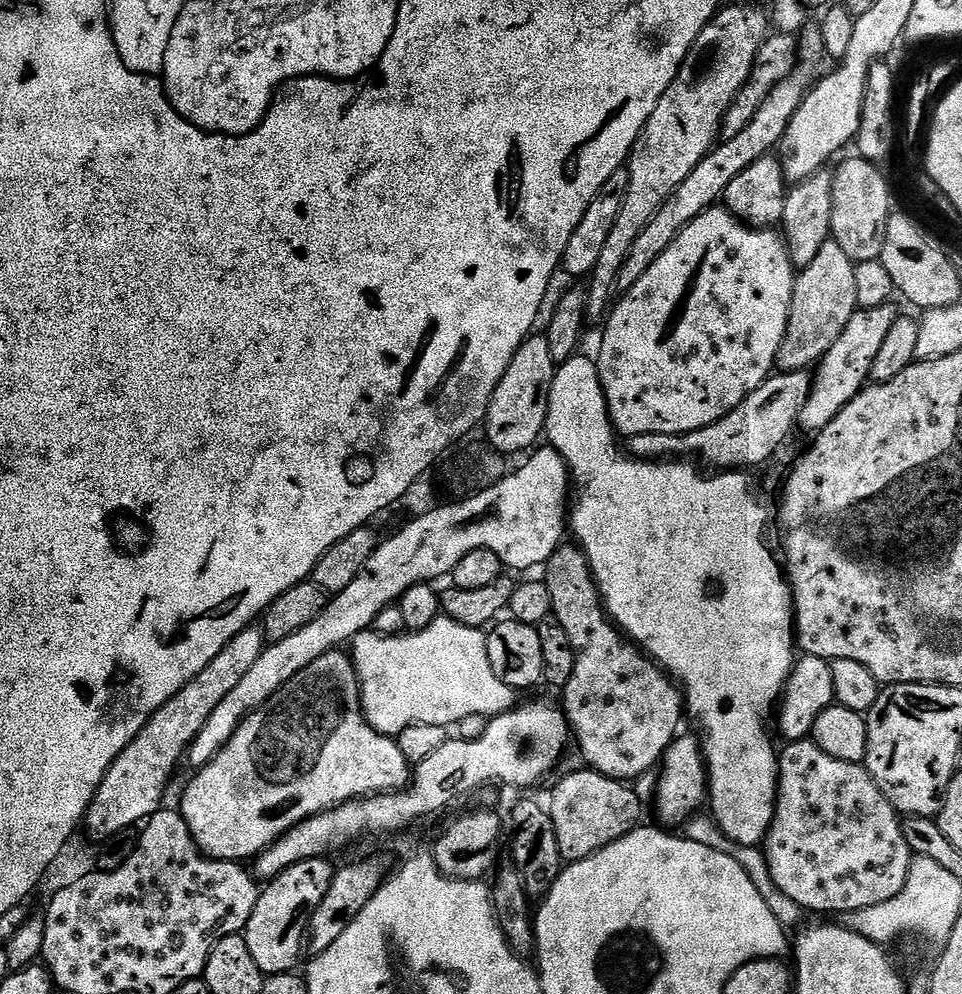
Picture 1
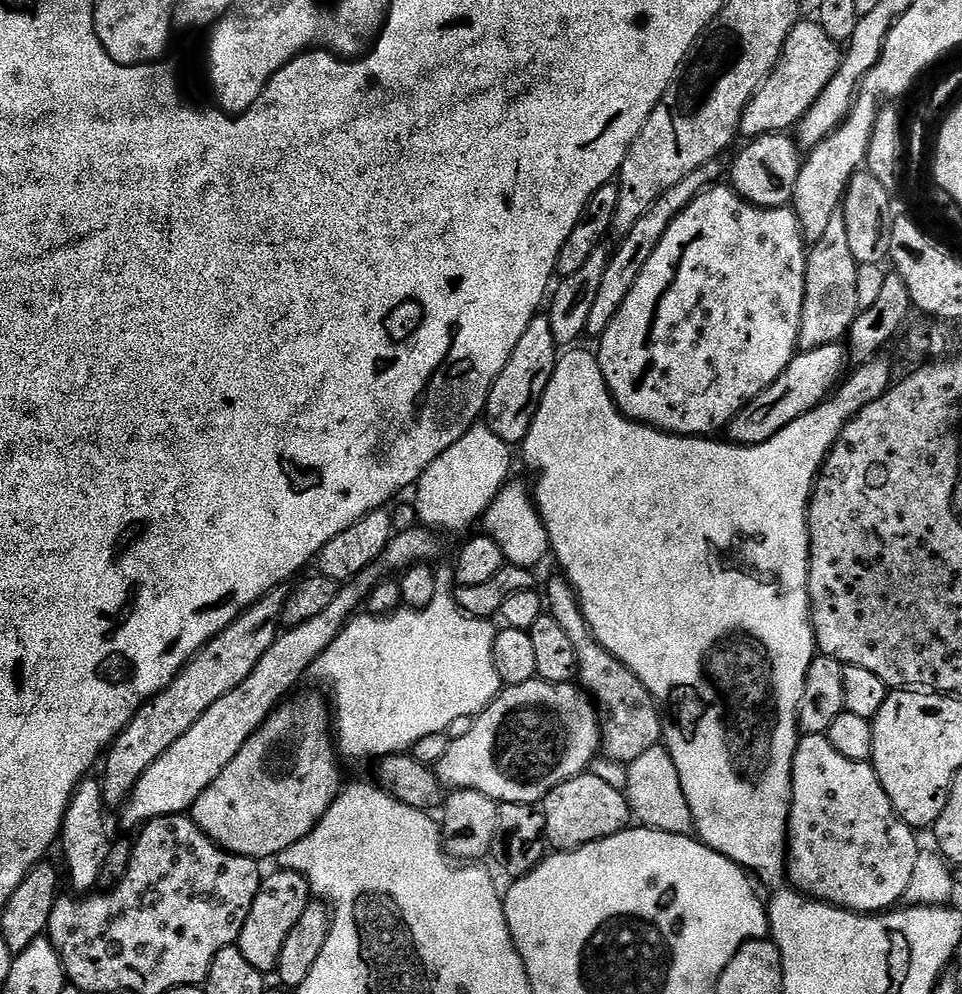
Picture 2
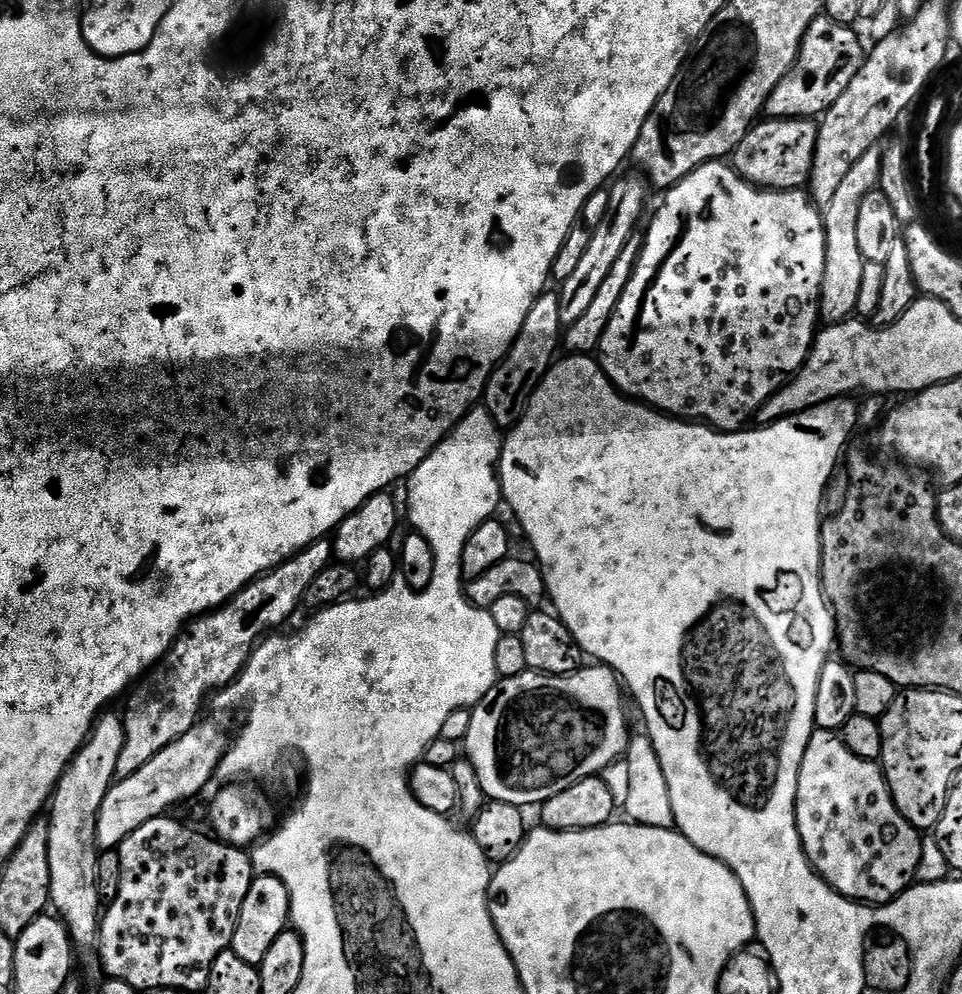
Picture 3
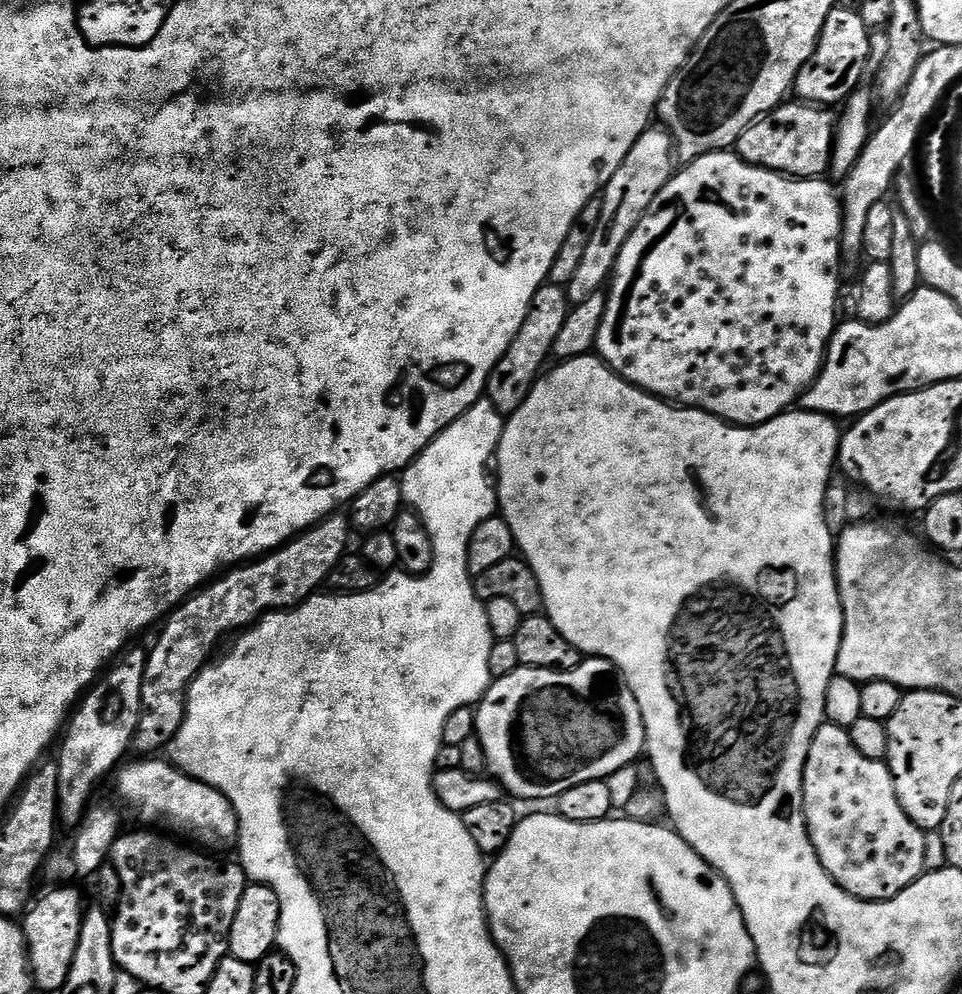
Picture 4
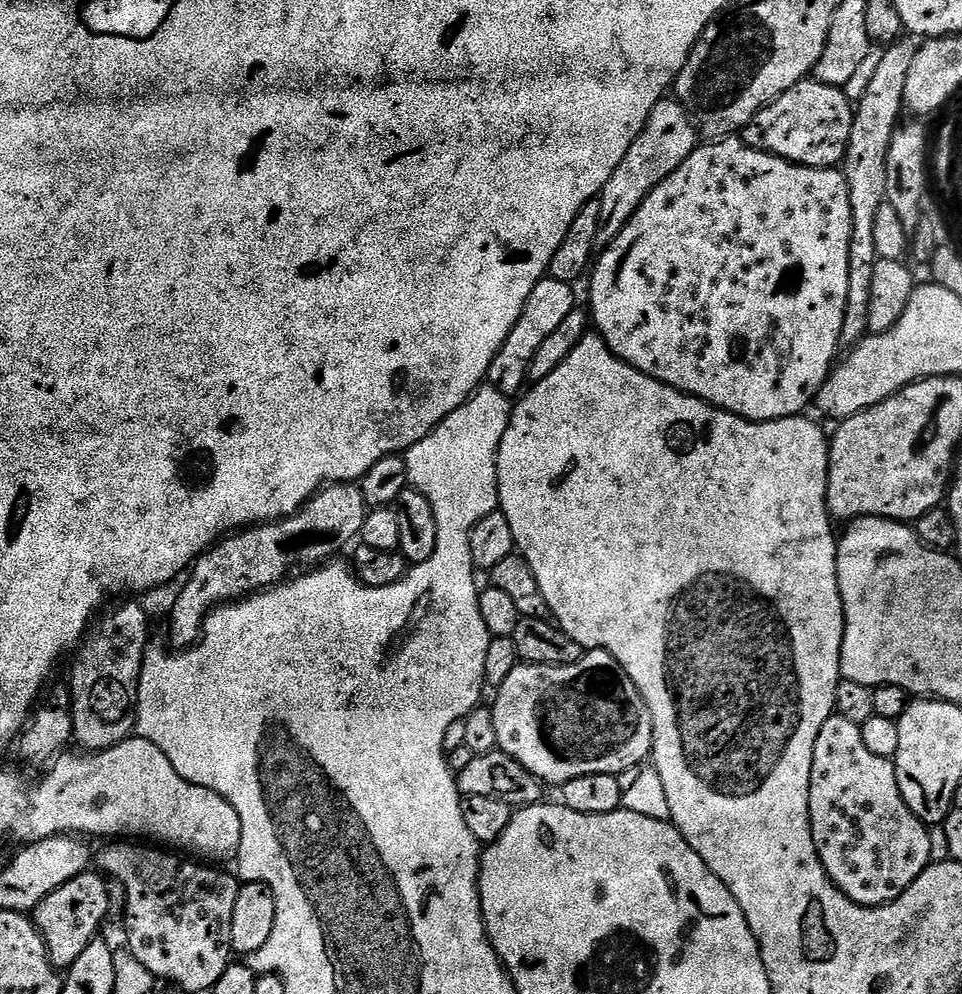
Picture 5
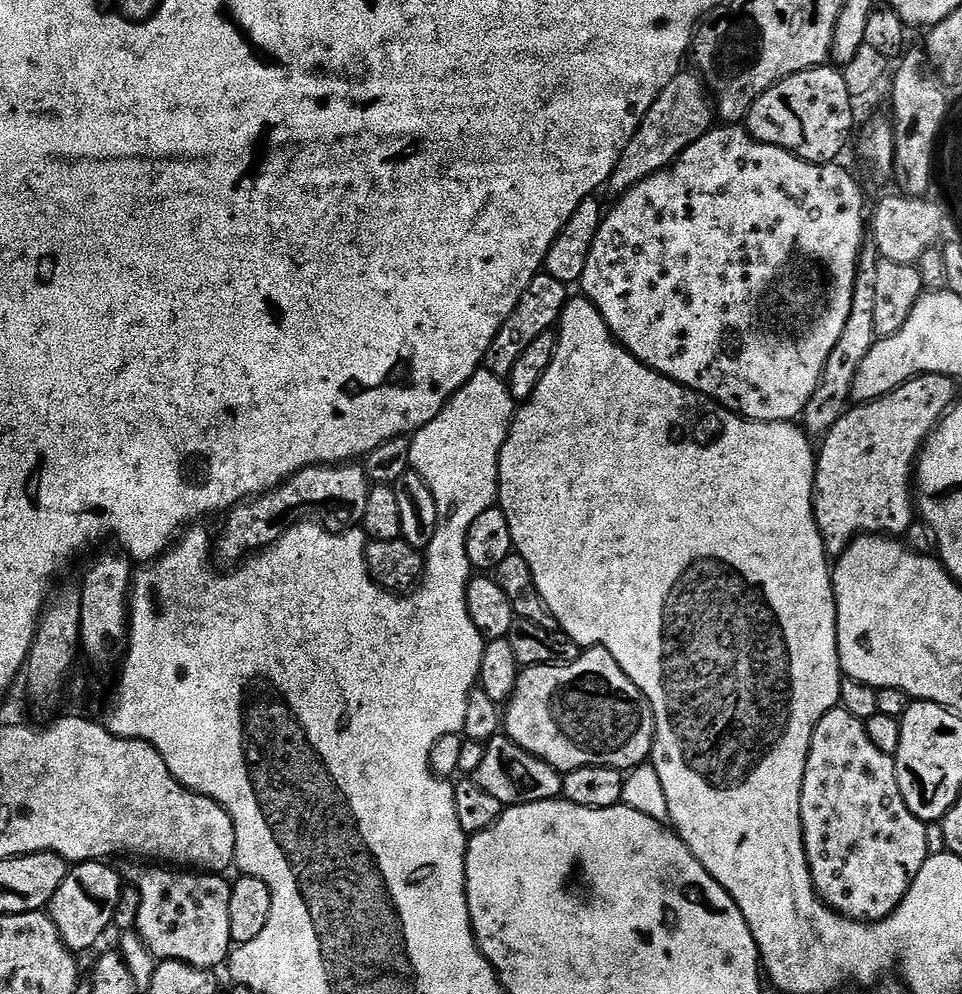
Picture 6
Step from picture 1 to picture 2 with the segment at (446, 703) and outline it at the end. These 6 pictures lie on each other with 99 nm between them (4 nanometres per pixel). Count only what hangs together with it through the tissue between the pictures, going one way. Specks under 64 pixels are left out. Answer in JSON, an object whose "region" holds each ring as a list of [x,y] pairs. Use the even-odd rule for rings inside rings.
{"region":[[[437,594],[425,608],[401,607],[393,616],[357,615],[348,621],[347,626],[340,631],[338,638],[330,642],[328,649],[312,663],[311,675],[316,675],[324,684],[332,687],[332,704],[336,707],[336,732],[334,728],[334,744],[341,757],[349,756],[352,760],[372,760],[385,756],[407,753],[422,738],[430,734],[447,732],[450,722],[459,716],[477,717],[481,711],[496,699],[502,688],[502,681],[496,675],[494,666],[494,642],[496,641],[497,625],[492,625],[491,619],[477,620],[474,616],[467,616],[461,608],[456,606],[455,595]]]}

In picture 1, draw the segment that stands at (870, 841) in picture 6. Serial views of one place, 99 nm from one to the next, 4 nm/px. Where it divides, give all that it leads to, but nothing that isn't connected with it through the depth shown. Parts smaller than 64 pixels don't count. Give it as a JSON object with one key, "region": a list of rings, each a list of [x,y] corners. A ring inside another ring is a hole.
{"region":[[[811,738],[783,745],[780,757],[780,785],[776,791],[776,809],[762,851],[768,873],[805,913],[857,912],[866,906],[887,902],[906,886],[906,874],[912,865],[912,851],[904,837],[904,826],[891,802],[878,790],[874,778],[863,764],[830,758]]]}

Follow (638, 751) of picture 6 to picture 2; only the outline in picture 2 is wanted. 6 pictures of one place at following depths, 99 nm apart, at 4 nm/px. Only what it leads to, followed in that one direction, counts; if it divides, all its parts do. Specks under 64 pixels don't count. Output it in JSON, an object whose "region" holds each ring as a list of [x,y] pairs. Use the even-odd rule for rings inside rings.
{"region":[[[539,678],[535,680],[527,680],[521,684],[509,684],[497,695],[496,699],[481,711],[480,715],[475,717],[472,722],[470,734],[466,734],[462,738],[451,741],[449,743],[446,754],[440,759],[440,763],[435,765],[434,771],[440,777],[441,785],[448,790],[459,790],[462,788],[473,788],[482,794],[486,794],[492,800],[509,804],[510,802],[518,802],[519,804],[539,805],[543,801],[544,795],[550,790],[554,790],[554,786],[562,786],[562,782],[566,782],[575,776],[585,775],[589,771],[588,768],[595,758],[596,752],[601,751],[602,737],[600,735],[600,718],[598,709],[590,699],[587,692],[581,690],[575,683],[555,684],[554,682],[546,682]]]}

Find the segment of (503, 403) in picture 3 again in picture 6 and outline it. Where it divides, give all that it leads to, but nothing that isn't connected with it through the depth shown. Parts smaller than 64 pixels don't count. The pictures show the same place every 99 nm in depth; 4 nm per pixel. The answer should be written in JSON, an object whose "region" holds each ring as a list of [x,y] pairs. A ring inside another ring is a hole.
{"region":[[[547,274],[535,276],[530,286],[526,286],[522,298],[518,298],[518,306],[514,306],[514,310],[506,318],[502,330],[498,330],[490,350],[484,355],[483,367],[496,376],[508,377],[514,362],[522,358],[522,350],[526,350],[526,346],[530,346],[534,338],[544,332],[552,332],[557,327],[560,311],[567,306],[569,299],[569,285],[558,282],[558,278],[550,278]]]}

